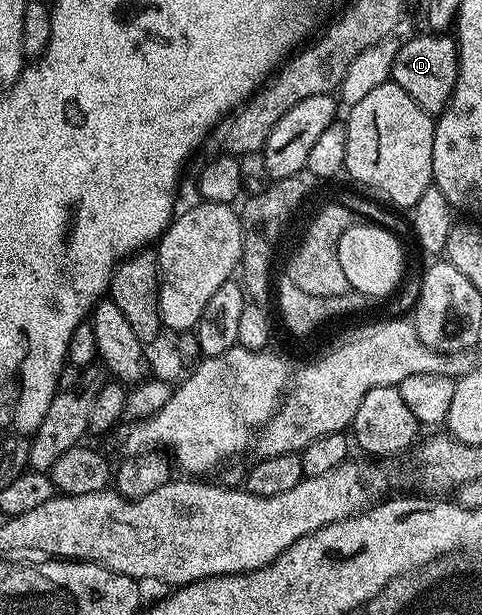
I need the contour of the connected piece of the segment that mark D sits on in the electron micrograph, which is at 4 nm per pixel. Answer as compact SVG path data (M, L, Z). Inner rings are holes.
M424 32L410 41L402 40L398 44L391 80L403 87L403 91L407 91L407 95L411 95L411 99L423 107L423 111L430 115L440 115L449 104L449 96L453 94L457 82L457 43L452 36Z

